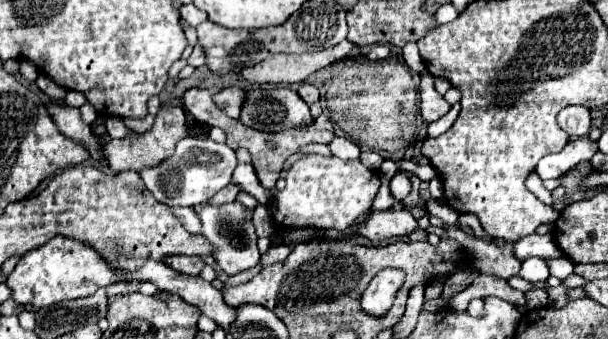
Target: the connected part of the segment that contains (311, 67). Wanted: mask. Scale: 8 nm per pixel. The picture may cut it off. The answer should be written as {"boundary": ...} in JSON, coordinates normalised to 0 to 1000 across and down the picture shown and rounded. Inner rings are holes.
{"boundary":[[[564,118],[561,130],[538,147],[518,147],[518,153],[502,153],[502,159],[449,159],[446,171],[423,183],[419,195],[400,201],[393,212],[393,230],[406,242],[419,242],[419,248],[498,242],[515,212],[541,195],[551,177],[574,165],[581,142],[587,142],[587,130]]]}

